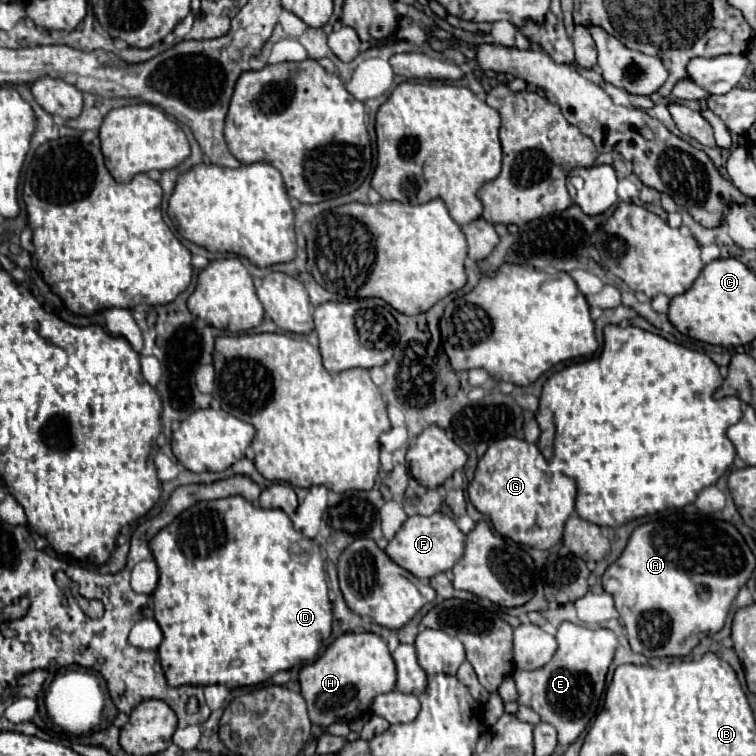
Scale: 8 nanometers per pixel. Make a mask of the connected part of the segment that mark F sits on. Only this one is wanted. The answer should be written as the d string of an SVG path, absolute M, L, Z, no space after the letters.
M442 512L432 516L410 516L388 542L384 552L388 552L396 564L412 572L416 578L432 578L436 574L448 572L460 560L464 554L464 534L458 530L456 522Z

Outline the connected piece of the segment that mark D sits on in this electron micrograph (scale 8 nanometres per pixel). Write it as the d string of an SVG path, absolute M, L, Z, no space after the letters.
M228 496L220 500L204 500L188 510L184 510L172 524L162 528L152 540L150 550L154 554L154 560L158 564L158 586L152 592L154 602L154 618L162 628L164 640L158 648L158 658L164 670L164 676L170 686L208 686L208 684L224 684L228 688L242 688L242 686L256 686L272 678L280 670L290 670L302 662L310 662L316 658L322 640L330 636L332 628L332 604L328 600L328 588L326 588L326 574L324 574L324 562L320 556L320 548L314 540L306 538L302 532L296 532L292 526L292 520L280 512L280 510L264 510L256 508L242 496Z

